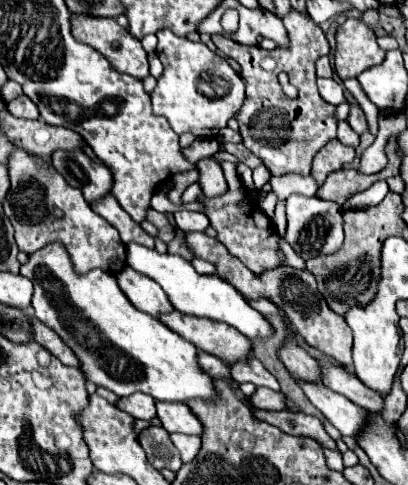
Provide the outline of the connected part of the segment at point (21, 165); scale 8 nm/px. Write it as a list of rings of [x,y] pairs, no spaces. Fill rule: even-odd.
[[[16,148],[8,158],[8,178],[10,190],[2,200],[2,206],[16,230],[16,242],[22,252],[32,254],[44,244],[58,240],[68,248],[76,272],[100,268],[116,274],[126,266],[126,246],[116,228],[92,212],[80,188],[72,188],[50,164],[34,162],[32,154]]]

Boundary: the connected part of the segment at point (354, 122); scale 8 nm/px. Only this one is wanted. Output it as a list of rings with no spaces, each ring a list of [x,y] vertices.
[[[352,104],[350,106],[350,114],[346,118],[346,122],[350,124],[350,128],[356,132],[356,134],[362,134],[368,130],[368,124],[366,124],[366,118],[364,118],[364,112],[358,104]]]

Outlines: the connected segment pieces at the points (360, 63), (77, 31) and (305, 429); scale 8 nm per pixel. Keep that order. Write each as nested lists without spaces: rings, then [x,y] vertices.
[[[348,18],[338,26],[334,66],[338,76],[356,78],[360,72],[384,60],[384,50],[376,42],[376,34],[362,20]]]
[[[72,16],[72,32],[76,36],[76,40],[84,40],[86,44],[90,44],[92,48],[96,48],[102,56],[108,58],[108,62],[124,72],[130,74],[138,80],[144,80],[150,72],[148,72],[148,60],[146,60],[146,52],[142,48],[142,44],[130,34],[126,32],[114,18],[92,18],[92,16]]]
[[[252,410],[254,418],[268,422],[276,428],[280,428],[286,434],[296,434],[296,436],[310,436],[314,440],[318,440],[322,446],[336,450],[334,440],[326,434],[322,422],[314,416],[302,414],[302,412],[288,412],[288,410],[280,410],[280,412],[268,412],[268,410]]]

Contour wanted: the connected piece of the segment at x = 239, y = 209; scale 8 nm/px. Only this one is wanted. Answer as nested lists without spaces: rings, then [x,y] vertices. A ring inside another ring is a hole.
[[[227,161],[221,163],[224,176],[228,180],[228,192],[216,198],[206,198],[206,196],[198,196],[198,202],[204,204],[204,214],[210,218],[212,228],[218,232],[216,240],[220,240],[228,252],[232,256],[236,256],[238,260],[242,260],[254,274],[262,274],[266,270],[278,268],[280,264],[284,264],[278,258],[278,250],[280,250],[280,236],[272,224],[272,220],[260,210],[256,208],[258,202],[246,200],[242,198],[240,190],[242,190],[242,180],[236,172],[234,164],[228,164]]]

